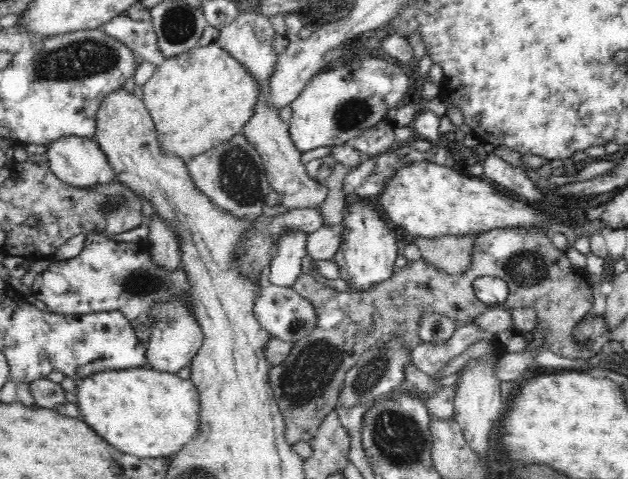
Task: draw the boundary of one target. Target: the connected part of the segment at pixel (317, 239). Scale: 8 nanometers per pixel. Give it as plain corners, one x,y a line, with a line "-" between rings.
342,224
334,226
322,226
316,232
309,234
307,241
307,254
312,256
314,261
333,261
336,252
340,249
343,240

